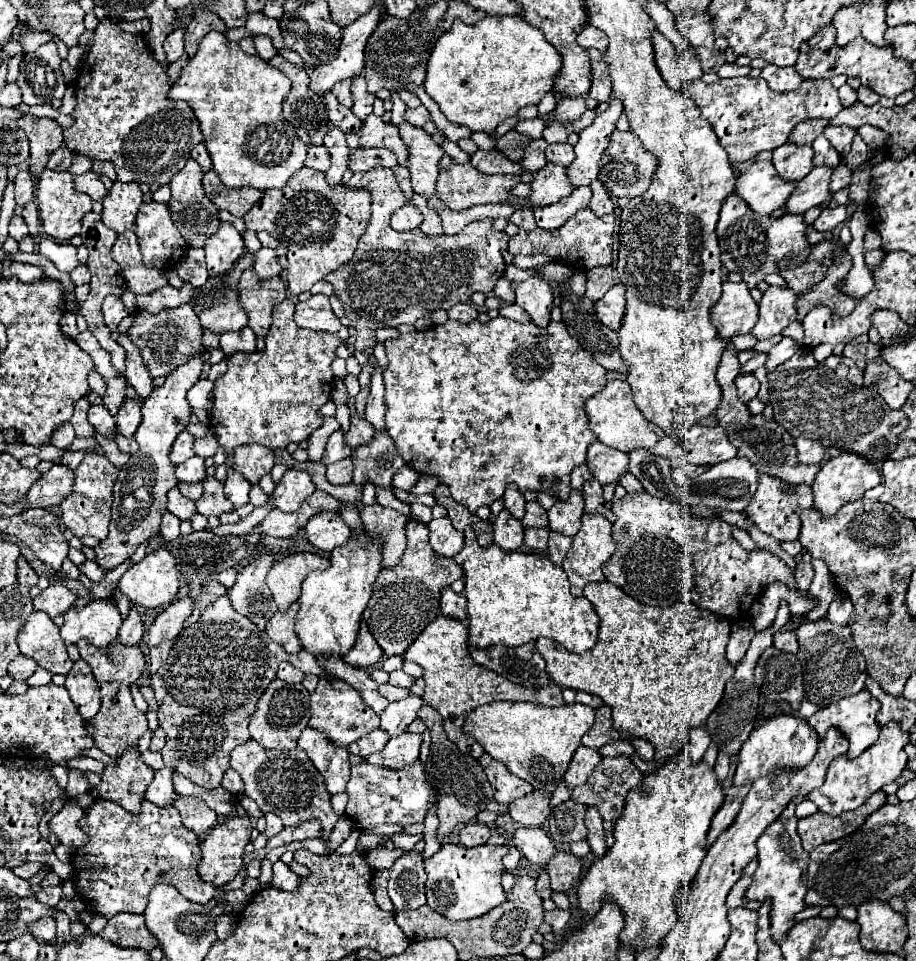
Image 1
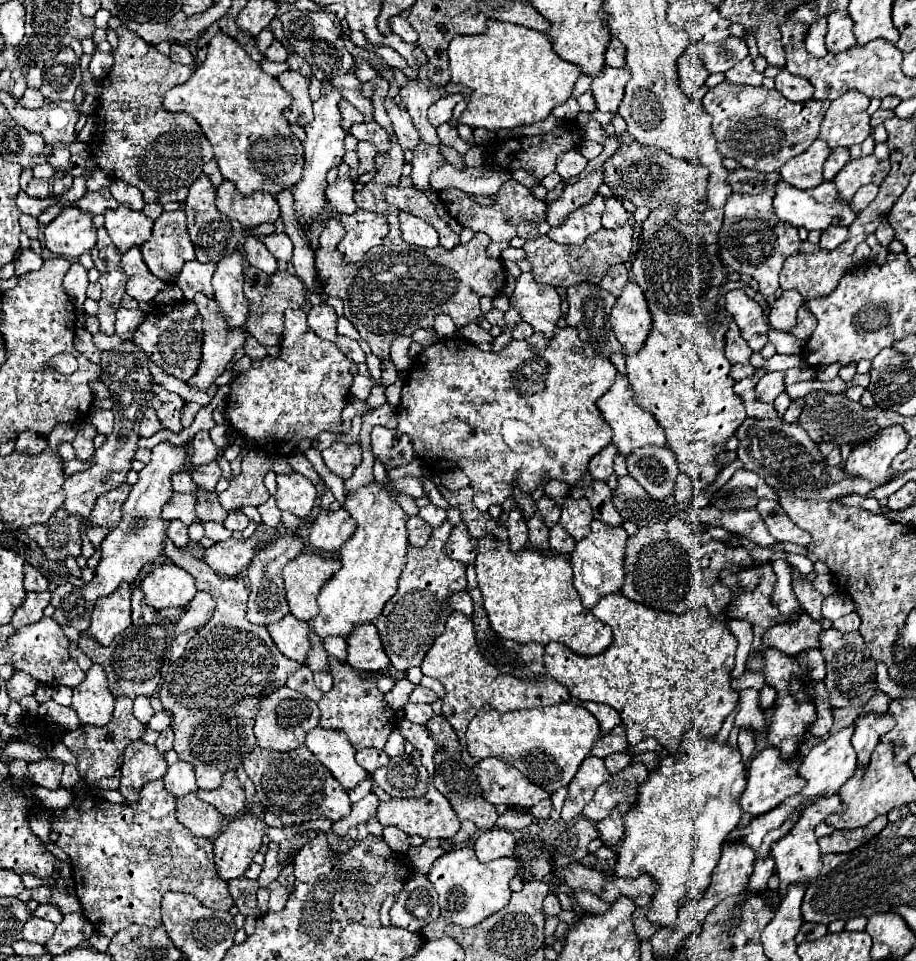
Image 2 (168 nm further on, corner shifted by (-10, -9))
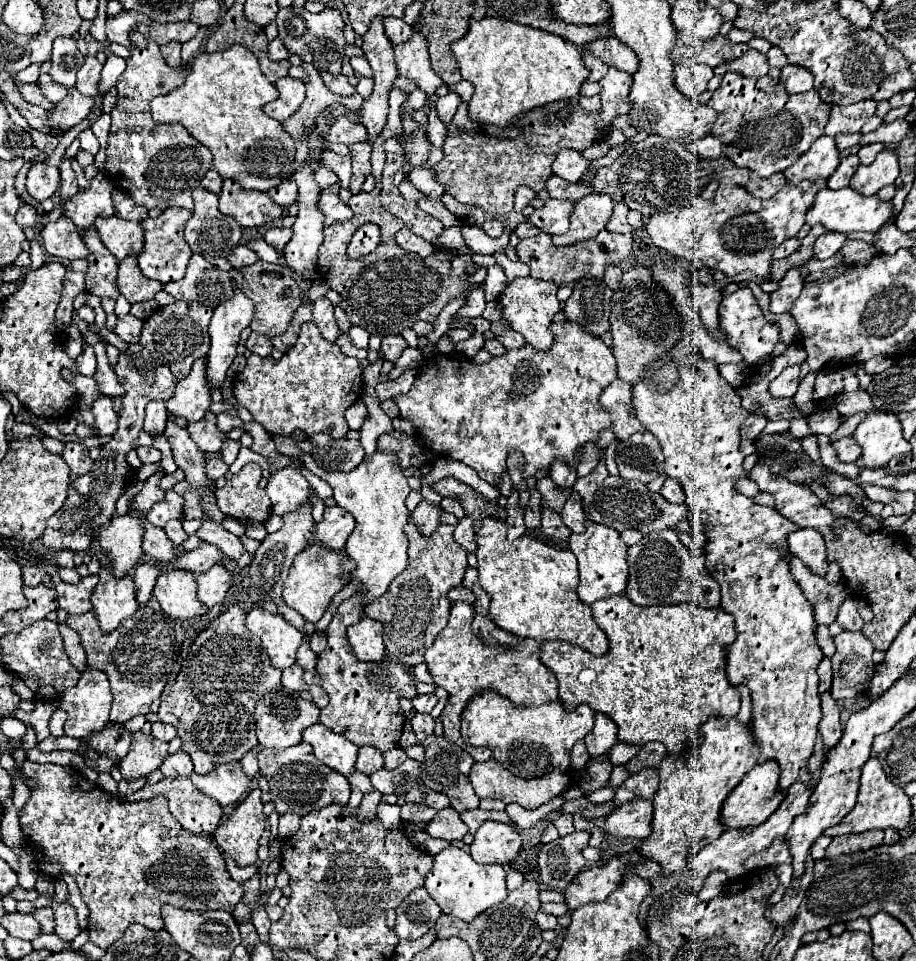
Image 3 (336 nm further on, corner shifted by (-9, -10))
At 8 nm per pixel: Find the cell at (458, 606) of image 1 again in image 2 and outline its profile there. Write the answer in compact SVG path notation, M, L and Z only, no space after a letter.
M468 591L454 593L454 595L450 597L450 609L462 611L466 617L472 617L472 599L470 599Z

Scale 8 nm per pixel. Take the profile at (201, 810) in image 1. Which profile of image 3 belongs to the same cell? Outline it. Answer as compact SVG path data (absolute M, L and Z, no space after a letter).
M177 776L175 780L171 778L165 778L157 784L145 784L139 792L133 792L129 794L125 800L127 802L139 802L139 800L149 800L151 796L157 796L157 794L163 794L167 796L169 800L169 810L171 814L181 822L181 826L193 834L213 834L215 828L219 826L221 822L221 816L223 816L223 808L221 804L215 804L215 800L211 800L209 796L203 796L201 792L197 792L197 788L191 784L191 780L187 776Z

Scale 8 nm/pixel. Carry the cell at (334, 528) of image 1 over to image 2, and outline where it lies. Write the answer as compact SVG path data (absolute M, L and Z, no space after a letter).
M346 509L322 511L310 529L310 543L322 553L336 555L340 547L354 535L356 521Z

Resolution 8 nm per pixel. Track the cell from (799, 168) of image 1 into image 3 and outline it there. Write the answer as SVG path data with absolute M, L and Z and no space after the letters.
M821 136L811 150L807 150L791 168L785 170L785 176L791 184L799 184L811 178L829 178L839 164L839 150L831 136Z

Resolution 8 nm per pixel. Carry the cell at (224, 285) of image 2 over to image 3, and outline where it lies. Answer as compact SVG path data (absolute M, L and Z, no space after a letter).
M235 290L233 300L223 302L215 308L215 314L209 324L211 336L211 350L207 354L207 382L209 388L221 388L227 368L231 366L233 358L237 356L235 346L243 328L247 328L253 320L255 304L243 296L243 292Z

